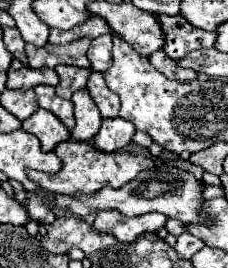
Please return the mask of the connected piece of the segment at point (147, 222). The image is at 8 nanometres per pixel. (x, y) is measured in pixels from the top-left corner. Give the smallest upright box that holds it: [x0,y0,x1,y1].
[93,210,167,242]

